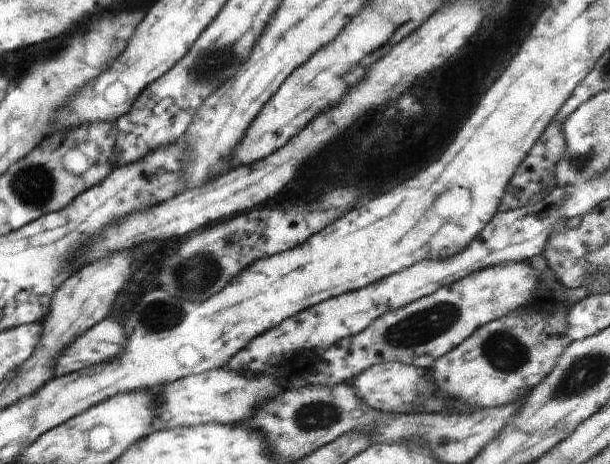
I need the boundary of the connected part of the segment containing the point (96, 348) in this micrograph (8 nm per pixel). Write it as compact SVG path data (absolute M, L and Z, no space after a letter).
M110 316L94 324L68 344L53 365L55 377L68 375L122 355L126 335Z

